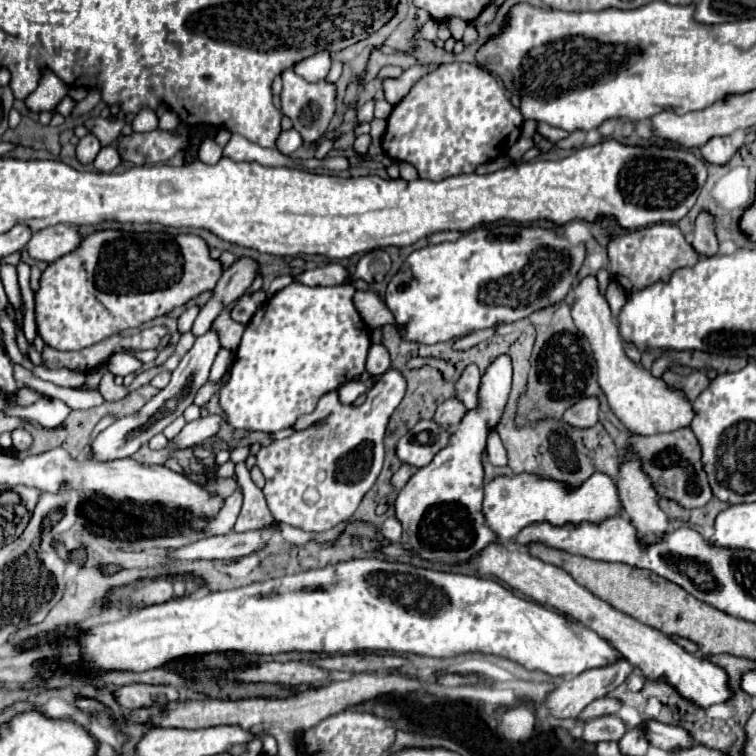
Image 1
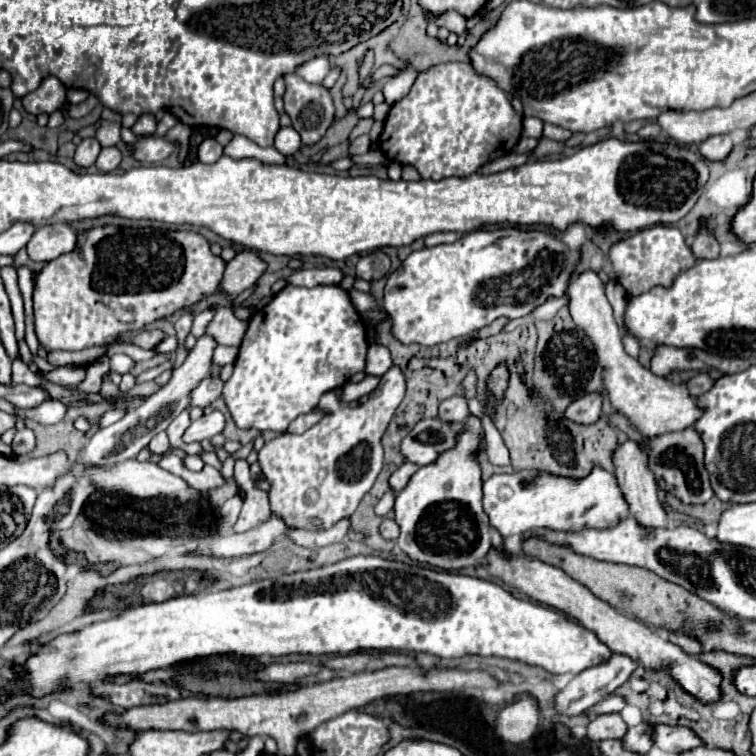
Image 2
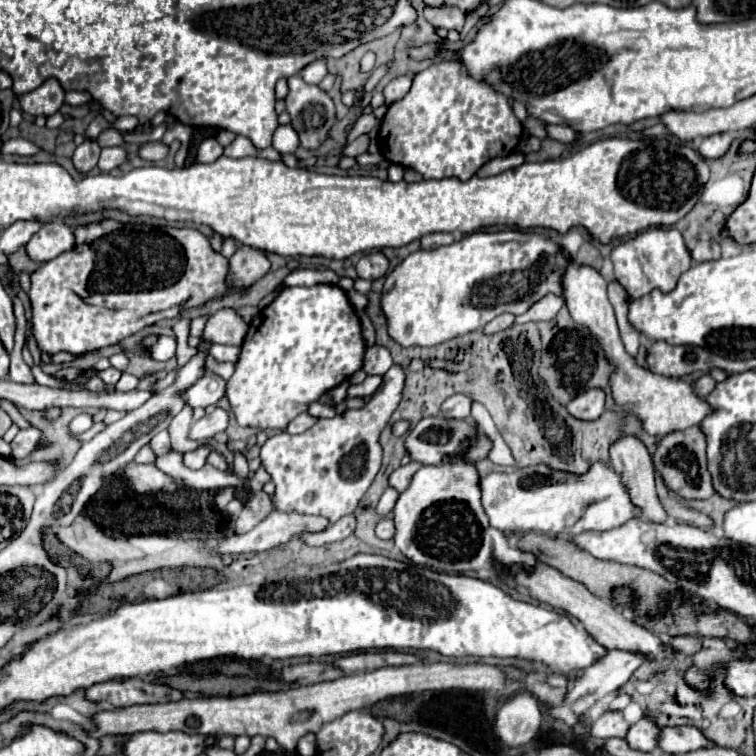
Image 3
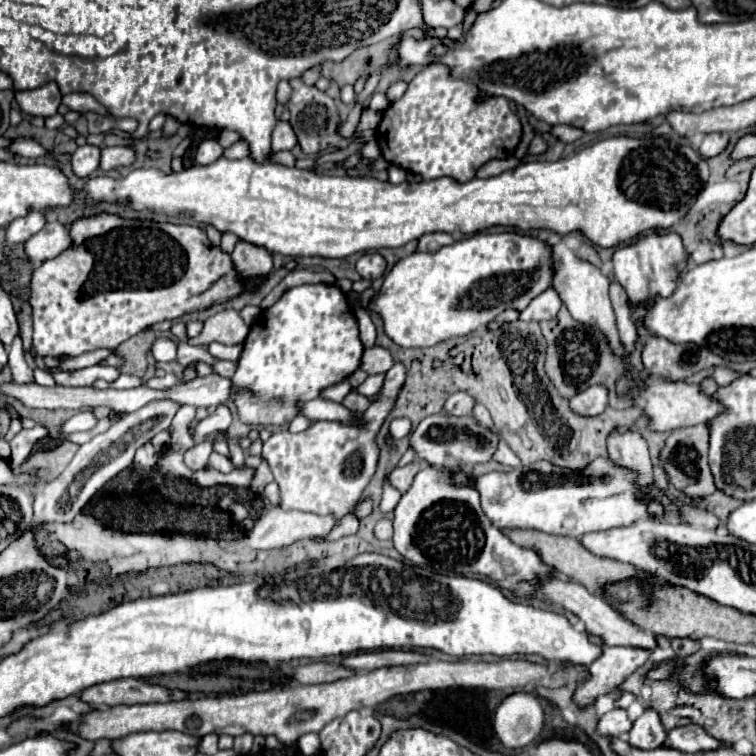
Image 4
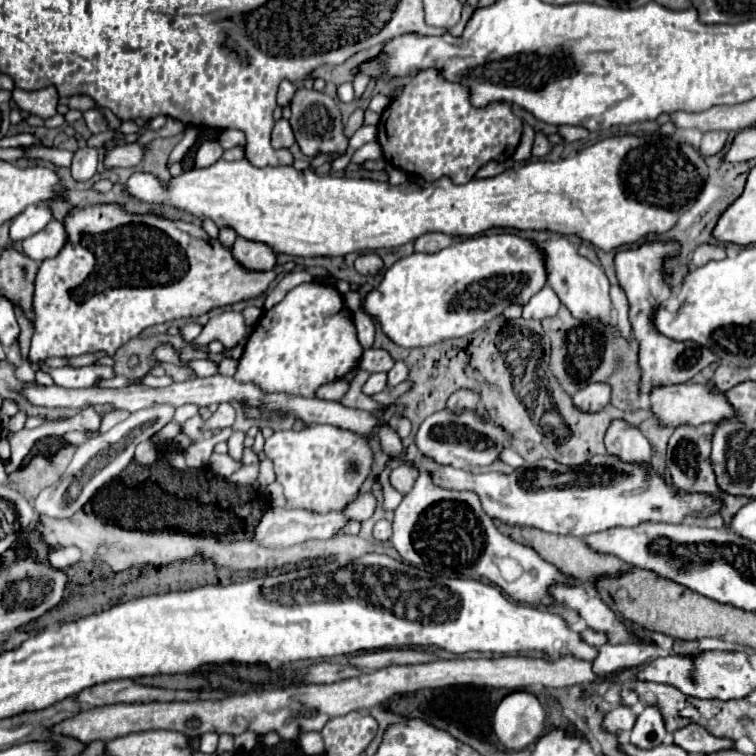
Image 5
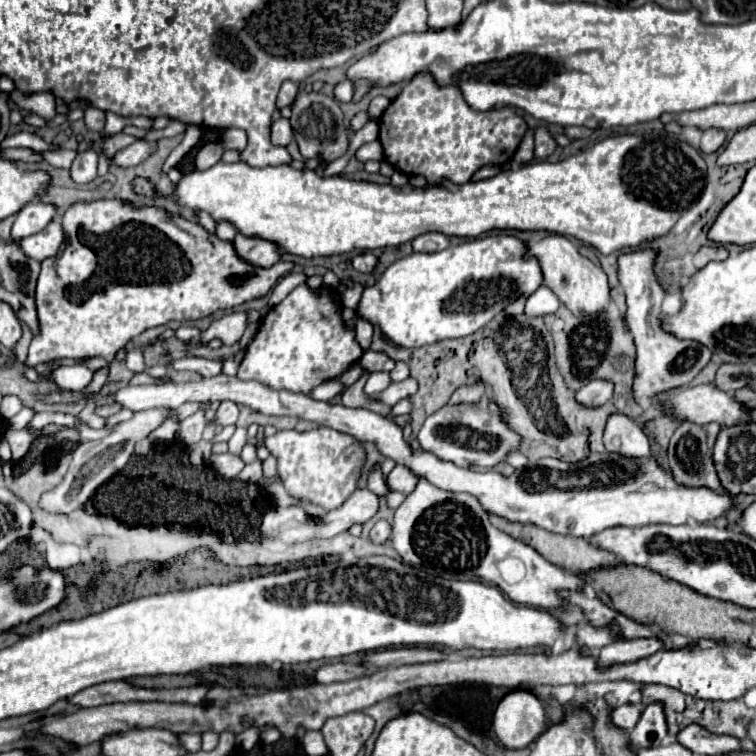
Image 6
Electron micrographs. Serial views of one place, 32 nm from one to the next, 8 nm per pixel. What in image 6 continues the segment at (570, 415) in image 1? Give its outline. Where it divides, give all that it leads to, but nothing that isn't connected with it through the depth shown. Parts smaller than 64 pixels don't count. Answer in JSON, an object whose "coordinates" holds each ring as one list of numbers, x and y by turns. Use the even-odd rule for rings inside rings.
{"coordinates":[[590,380,584,388,576,392,576,402,588,406,588,408,598,408,606,404,612,398,612,382,606,380]]}

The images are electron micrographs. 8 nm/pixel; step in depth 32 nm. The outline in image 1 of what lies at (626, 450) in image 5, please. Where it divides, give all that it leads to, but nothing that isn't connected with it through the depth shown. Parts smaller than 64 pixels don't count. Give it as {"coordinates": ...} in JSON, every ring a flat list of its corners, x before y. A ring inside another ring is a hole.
{"coordinates":[[628,452,628,462,620,464,620,478,618,478,618,496,620,502,624,504,624,514,628,516,630,524,636,528,636,536,640,540,640,544,648,546,648,544,656,544,662,540,664,532,670,530,670,520,668,516,658,508,658,498,652,490,650,478,640,470,640,460,638,456]]}

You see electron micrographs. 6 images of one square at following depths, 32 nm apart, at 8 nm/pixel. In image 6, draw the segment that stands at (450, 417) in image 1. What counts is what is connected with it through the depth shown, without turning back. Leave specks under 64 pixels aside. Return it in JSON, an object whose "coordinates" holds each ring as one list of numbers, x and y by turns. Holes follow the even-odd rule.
{"coordinates":[[474,384,474,386,462,386,458,388,448,404,478,404,482,400,482,392,484,386,482,384]]}

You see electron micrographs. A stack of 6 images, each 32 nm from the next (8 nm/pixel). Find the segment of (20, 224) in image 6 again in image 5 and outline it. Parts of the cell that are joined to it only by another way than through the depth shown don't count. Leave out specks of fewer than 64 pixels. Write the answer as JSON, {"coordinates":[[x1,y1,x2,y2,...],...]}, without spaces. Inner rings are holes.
{"coordinates":[[28,206,28,208,24,210,24,214,20,214,20,216,16,216,16,218,12,220,10,232,8,232,10,242,12,242,12,244,22,242,22,240,26,240,28,236,40,232,40,230,50,222,50,218,52,218,50,208,46,208,46,206]]}

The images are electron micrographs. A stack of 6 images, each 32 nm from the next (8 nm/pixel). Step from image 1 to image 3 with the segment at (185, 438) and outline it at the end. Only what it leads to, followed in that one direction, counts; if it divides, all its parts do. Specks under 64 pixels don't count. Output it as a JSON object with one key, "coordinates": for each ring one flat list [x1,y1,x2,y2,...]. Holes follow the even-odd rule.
{"coordinates":[[216,408,214,412,206,414,204,418,196,420,188,432,190,440,210,440,212,436,216,436,218,432,224,432,228,426,228,414,222,408]]}

